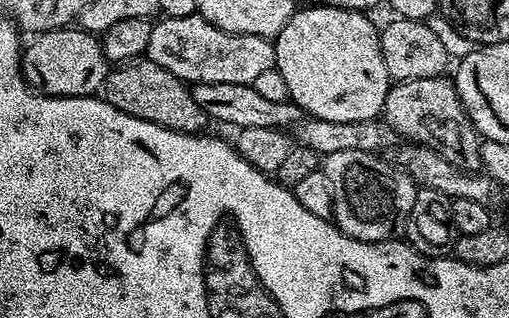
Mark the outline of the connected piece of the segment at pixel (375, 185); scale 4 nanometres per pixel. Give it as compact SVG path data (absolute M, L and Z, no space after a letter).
M373 150L332 152L321 159L320 169L330 181L334 201L332 221L338 229L365 242L389 242L405 235L408 216L419 191L408 171Z

